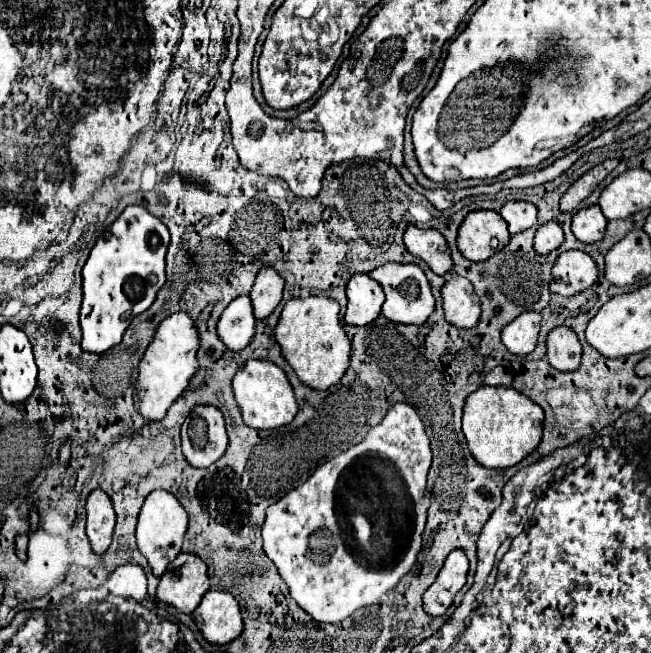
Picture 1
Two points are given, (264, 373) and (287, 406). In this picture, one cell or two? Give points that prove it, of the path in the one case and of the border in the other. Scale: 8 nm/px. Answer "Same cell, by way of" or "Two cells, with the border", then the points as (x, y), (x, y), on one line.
Same cell, by way of (280, 387)

